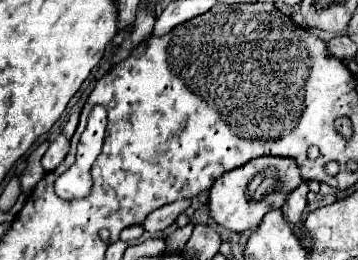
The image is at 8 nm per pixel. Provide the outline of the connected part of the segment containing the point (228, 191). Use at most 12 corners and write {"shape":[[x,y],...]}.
{"shape":[[259,157],[223,173],[207,213],[253,231],[299,187],[287,157]]}

